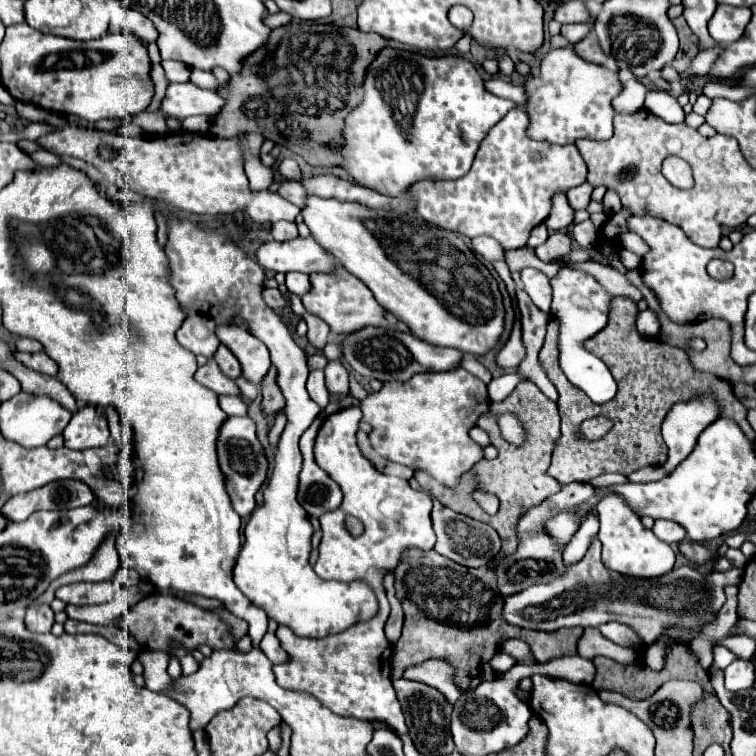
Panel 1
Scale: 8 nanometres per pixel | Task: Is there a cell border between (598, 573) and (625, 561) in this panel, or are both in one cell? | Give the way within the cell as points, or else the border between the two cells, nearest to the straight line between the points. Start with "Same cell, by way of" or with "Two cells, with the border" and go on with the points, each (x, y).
Two cells, with the border (597, 538), (599, 538), (602, 545), (602, 562), (607, 569), (612, 569), (612, 572), (640, 578), (662, 576)

